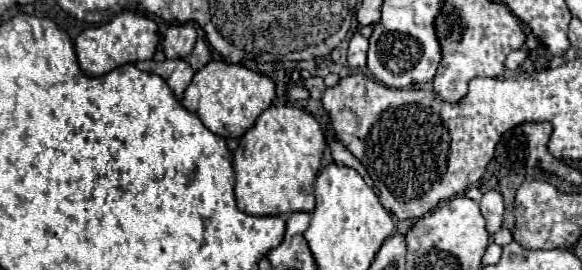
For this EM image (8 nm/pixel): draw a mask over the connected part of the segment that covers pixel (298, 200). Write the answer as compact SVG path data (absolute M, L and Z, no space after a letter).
M283 105L265 109L233 153L237 207L247 215L289 215L315 209L315 177L321 169L325 135L317 119L305 109Z

